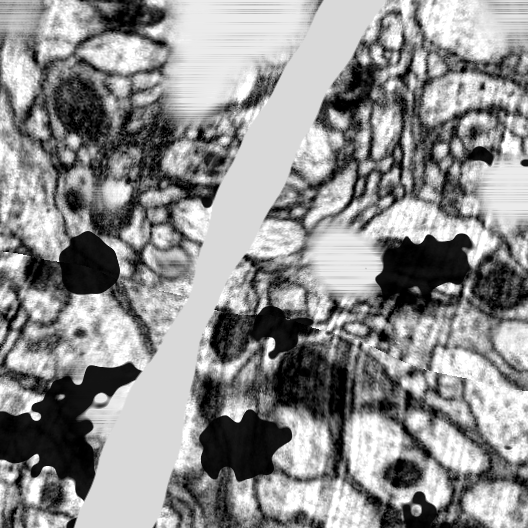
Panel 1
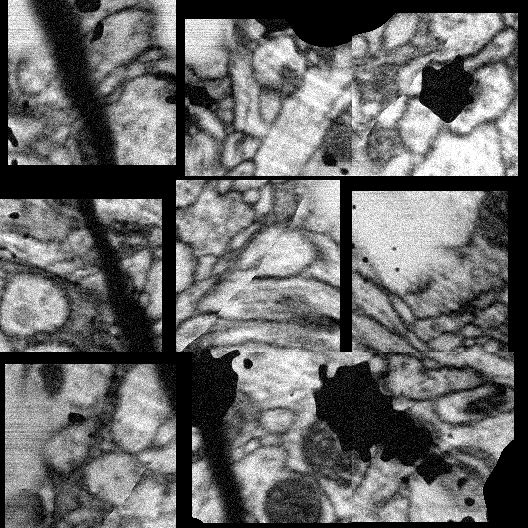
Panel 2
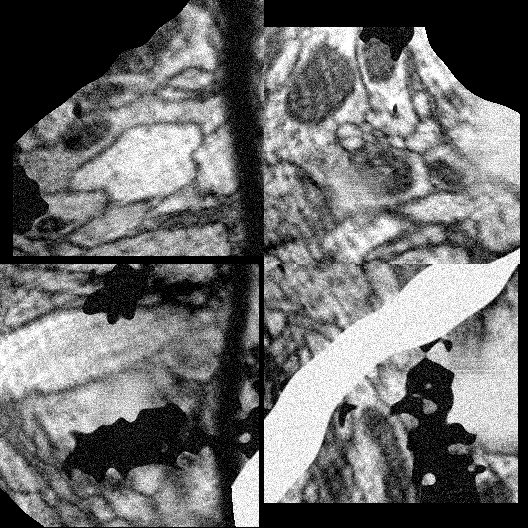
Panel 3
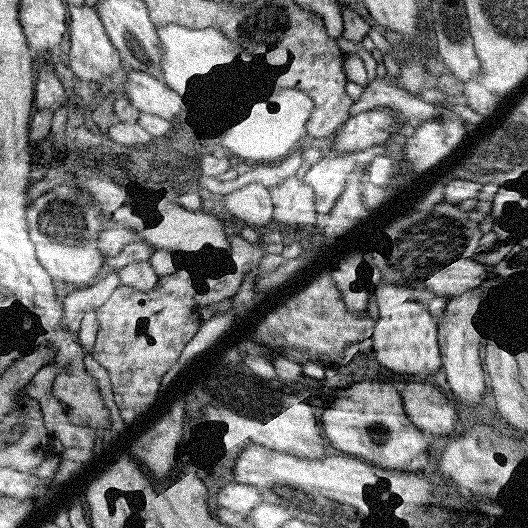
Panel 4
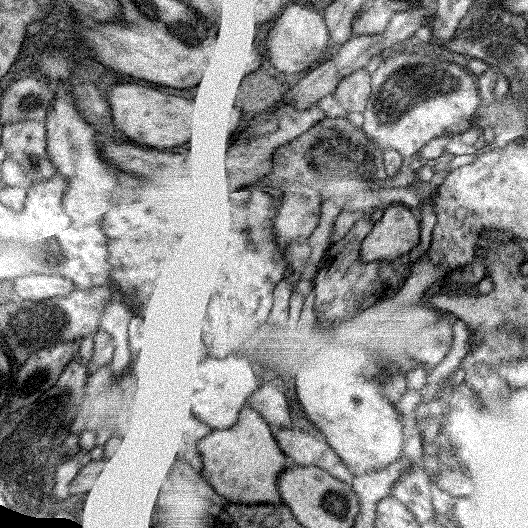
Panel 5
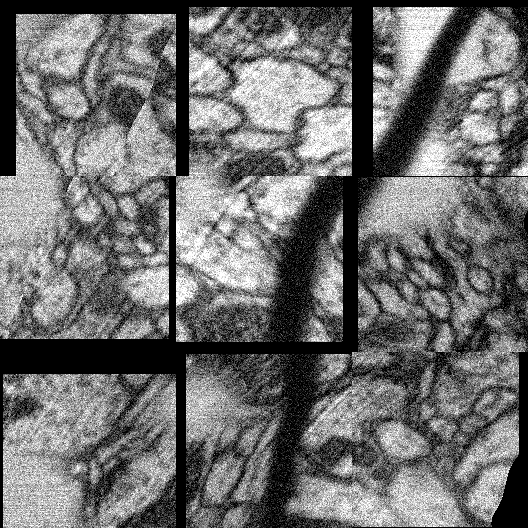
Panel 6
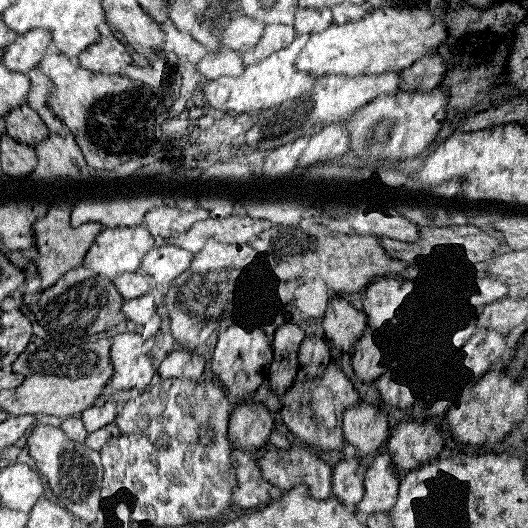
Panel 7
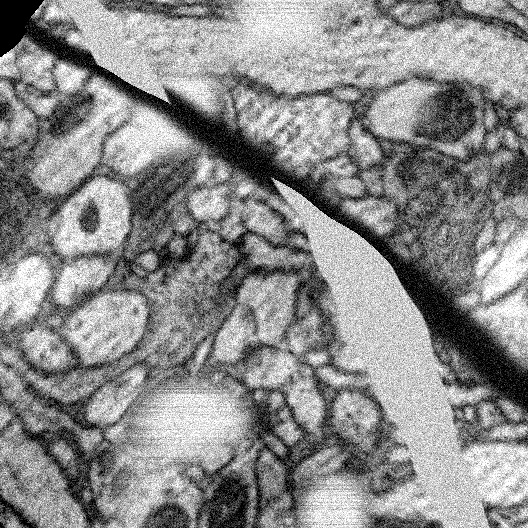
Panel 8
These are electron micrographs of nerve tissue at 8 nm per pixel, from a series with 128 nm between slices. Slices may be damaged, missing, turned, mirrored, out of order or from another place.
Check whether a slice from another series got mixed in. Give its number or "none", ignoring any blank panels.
7

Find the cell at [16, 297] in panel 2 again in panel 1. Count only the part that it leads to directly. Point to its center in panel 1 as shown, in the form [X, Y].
[295, 443]

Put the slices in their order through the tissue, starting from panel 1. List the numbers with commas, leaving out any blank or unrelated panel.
1, 8, 4, 2, 3, 5, 6

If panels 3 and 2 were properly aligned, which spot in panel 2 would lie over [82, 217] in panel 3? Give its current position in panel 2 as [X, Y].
[449, 130]

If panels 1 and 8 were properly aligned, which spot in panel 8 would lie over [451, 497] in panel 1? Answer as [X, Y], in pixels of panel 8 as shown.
[65, 235]

